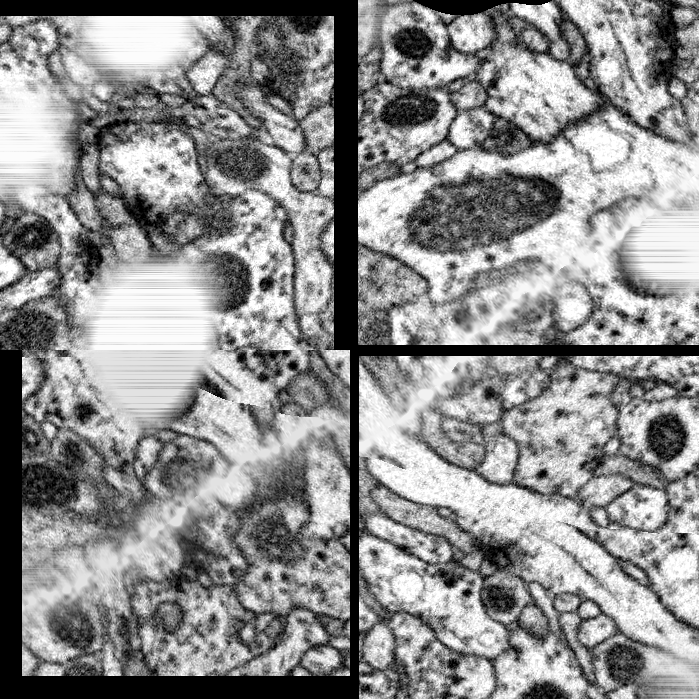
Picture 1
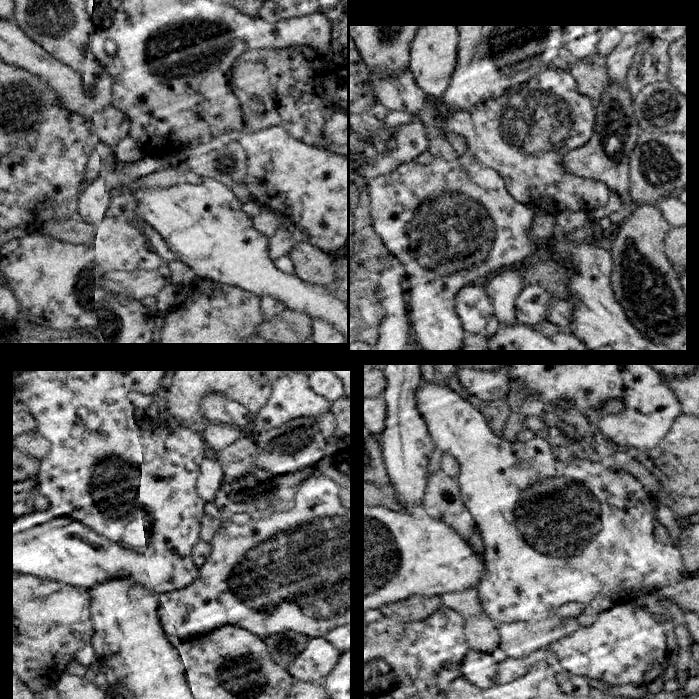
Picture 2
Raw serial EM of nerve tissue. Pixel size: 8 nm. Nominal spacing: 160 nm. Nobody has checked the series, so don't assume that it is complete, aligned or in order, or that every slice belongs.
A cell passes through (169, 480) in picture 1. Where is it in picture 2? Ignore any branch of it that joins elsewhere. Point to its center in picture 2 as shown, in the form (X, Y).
(532, 306)

